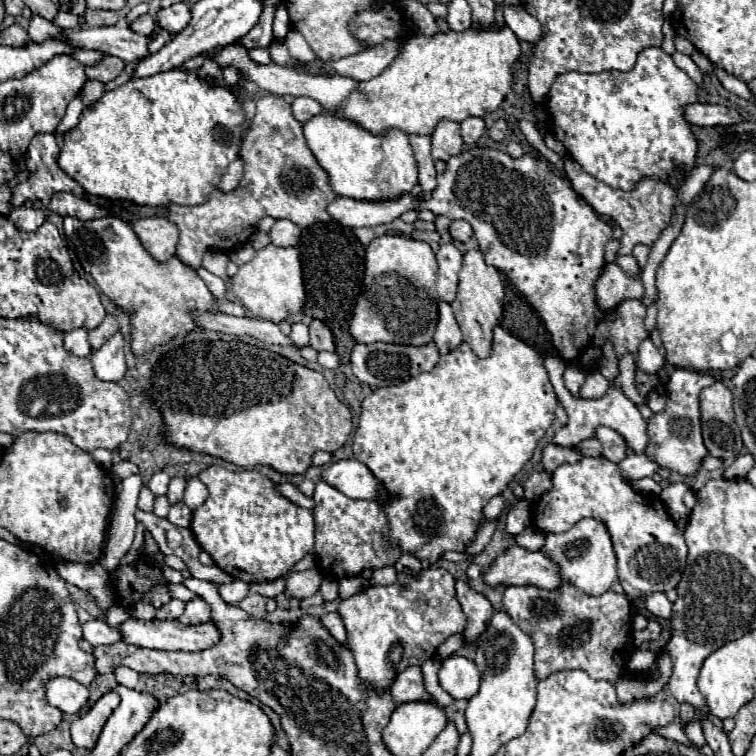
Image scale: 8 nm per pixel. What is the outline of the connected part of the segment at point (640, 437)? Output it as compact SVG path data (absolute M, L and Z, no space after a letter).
M544 355L544 367L548 369L548 375L550 375L550 381L552 381L552 385L554 385L554 391L556 391L556 395L558 395L558 401L562 403L562 407L564 407L566 413L568 413L568 423L566 423L566 427L562 429L562 433L556 433L556 435L554 435L554 439L552 439L554 443L564 445L564 447L574 447L574 445L578 445L580 441L594 437L596 427L606 425L606 427L614 429L616 433L620 433L620 435L624 437L626 445L628 445L634 453L644 453L644 451L646 451L648 441L650 441L648 431L646 431L648 423L646 423L646 419L640 415L638 407L636 407L630 399L626 399L620 389L614 389L614 387L612 387L612 389L610 389L604 397L600 397L600 399L582 399L582 401L578 401L578 399L574 399L574 397L568 393L568 389L564 387L564 379L562 379L562 377L564 377L566 365L564 365L558 357L554 357L554 355Z

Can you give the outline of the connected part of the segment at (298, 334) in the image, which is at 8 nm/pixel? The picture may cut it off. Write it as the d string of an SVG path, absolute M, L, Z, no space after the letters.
M292 323L292 333L290 339L294 341L294 345L308 345L308 327L304 323Z

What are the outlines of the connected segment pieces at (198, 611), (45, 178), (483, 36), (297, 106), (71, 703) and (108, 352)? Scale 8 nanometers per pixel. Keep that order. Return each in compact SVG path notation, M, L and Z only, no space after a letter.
M192 599L186 603L186 611L182 613L180 621L184 625L200 625L210 621L210 605L204 599Z
M38 133L32 137L26 161L32 175L26 183L18 185L16 193L12 195L12 205L22 205L26 199L46 199L58 191L84 197L84 189L70 175L66 175L60 165L56 165L58 153L60 147L56 145L56 137L52 133Z
M494 27L494 29L466 29L462 33L448 31L436 33L432 37L414 35L408 39L404 51L374 79L360 83L360 87L344 101L342 109L336 113L340 117L352 119L372 133L384 133L390 127L396 127L404 133L426 135L432 133L440 119L464 121L466 117L482 117L482 113L496 111L514 85L514 63L520 59L522 49L520 41L512 29Z
M296 97L292 103L292 113L300 123L306 123L310 117L322 113L322 107L318 101L314 101L310 97Z
M50 677L46 681L46 699L62 713L78 713L88 701L88 687L68 677Z
M116 333L114 337L110 337L98 351L90 355L90 361L100 381L120 381L126 375L122 333Z

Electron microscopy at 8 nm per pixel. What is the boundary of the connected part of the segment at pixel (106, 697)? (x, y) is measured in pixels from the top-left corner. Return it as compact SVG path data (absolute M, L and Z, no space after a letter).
M114 689L104 693L86 715L78 717L70 725L74 745L84 747L84 749L92 749L96 745L96 741L98 741L98 735L102 733L104 723L108 721L108 717L112 715L112 711L118 705L120 705L120 695Z

